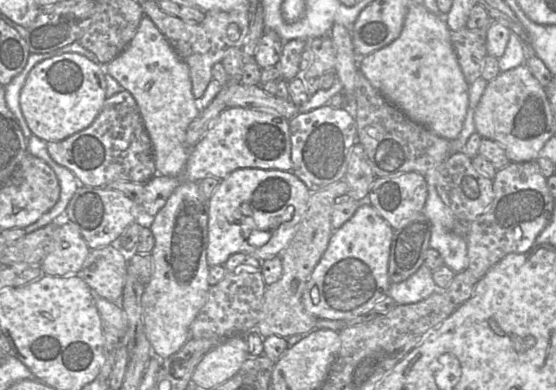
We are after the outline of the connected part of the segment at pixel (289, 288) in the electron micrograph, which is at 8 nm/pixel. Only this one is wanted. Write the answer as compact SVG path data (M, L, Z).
M341 179L339 181L336 181L318 191L315 192L311 192L310 197L309 197L309 201L308 201L308 206L306 209L306 212L302 218L302 220L300 221L292 239L290 240L289 244L287 245L287 247L283 250L283 252L280 254L280 259L282 262L282 274L280 276L280 278L273 284L266 286L265 292L264 292L264 297L263 297L263 303L262 303L262 308L260 311L260 315L259 315L259 320L258 323L256 325L256 329L257 331L260 333L260 335L263 338L266 338L268 336L271 335L278 335L281 336L283 338L288 338L290 336L296 335L296 334L307 334L309 332L311 332L312 330L316 329L316 324L318 320L327 320L327 319L318 319L315 316L313 316L312 314L310 314L304 307L303 303L302 303L302 294L304 291L304 288L306 286L306 283L311 275L311 272L313 271L314 267L316 266L316 264L318 263L318 261L320 260L320 258L322 257L323 253L325 252L330 237L332 235L332 233L334 232L332 225L331 225L331 214L333 211L333 206L335 204L335 202L338 200L339 197L348 194L348 185L346 183L346 181L344 179Z

